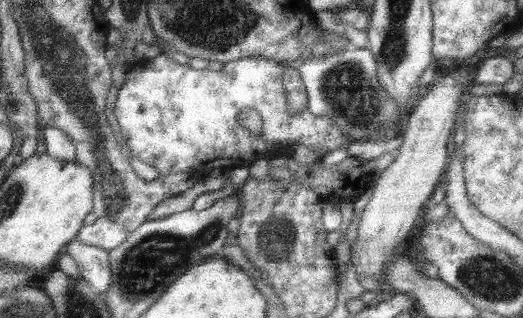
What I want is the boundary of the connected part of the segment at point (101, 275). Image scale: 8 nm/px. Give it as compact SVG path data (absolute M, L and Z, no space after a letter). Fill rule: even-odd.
M78 238L65 247L74 259L78 273L99 294L105 294L113 281L109 251L93 245L84 245Z

